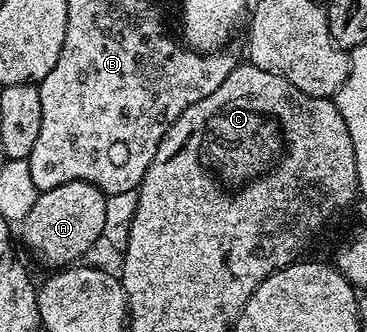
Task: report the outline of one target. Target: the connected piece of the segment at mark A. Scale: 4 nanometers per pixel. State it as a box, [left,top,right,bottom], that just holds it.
[21,180,108,268]

